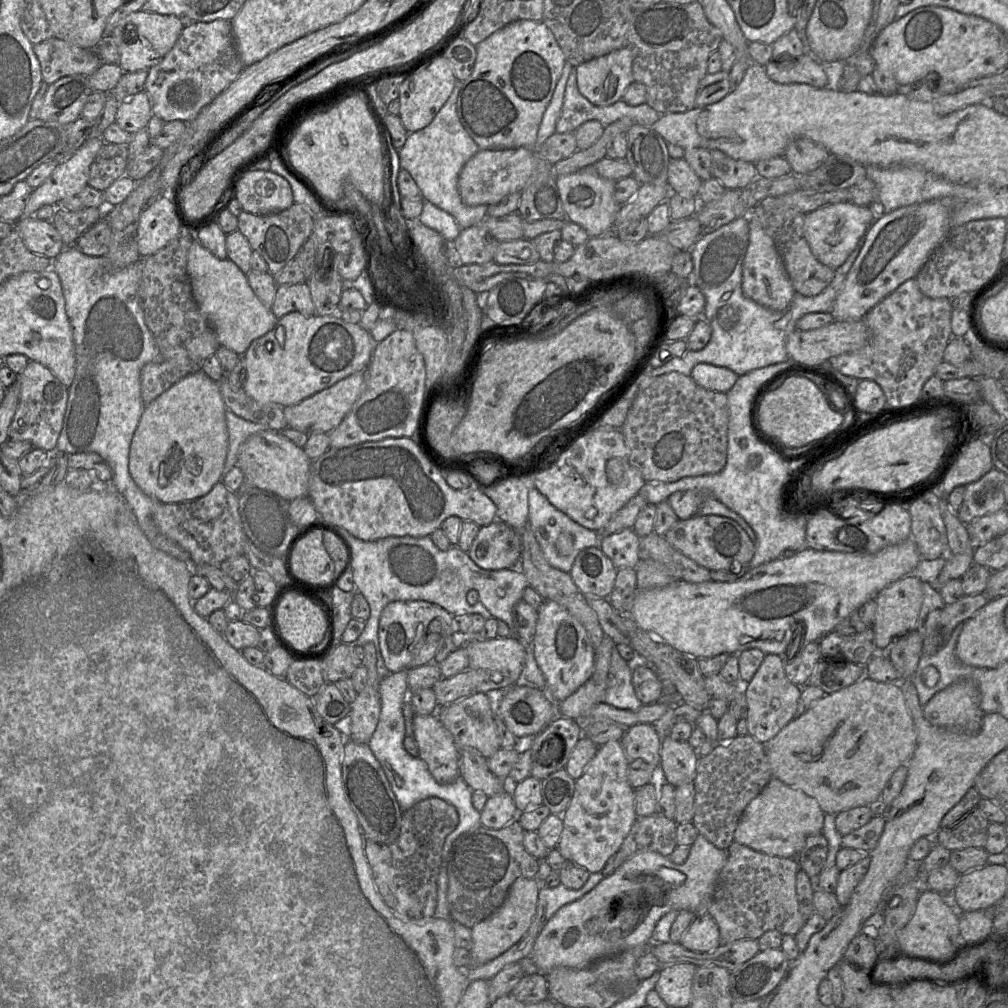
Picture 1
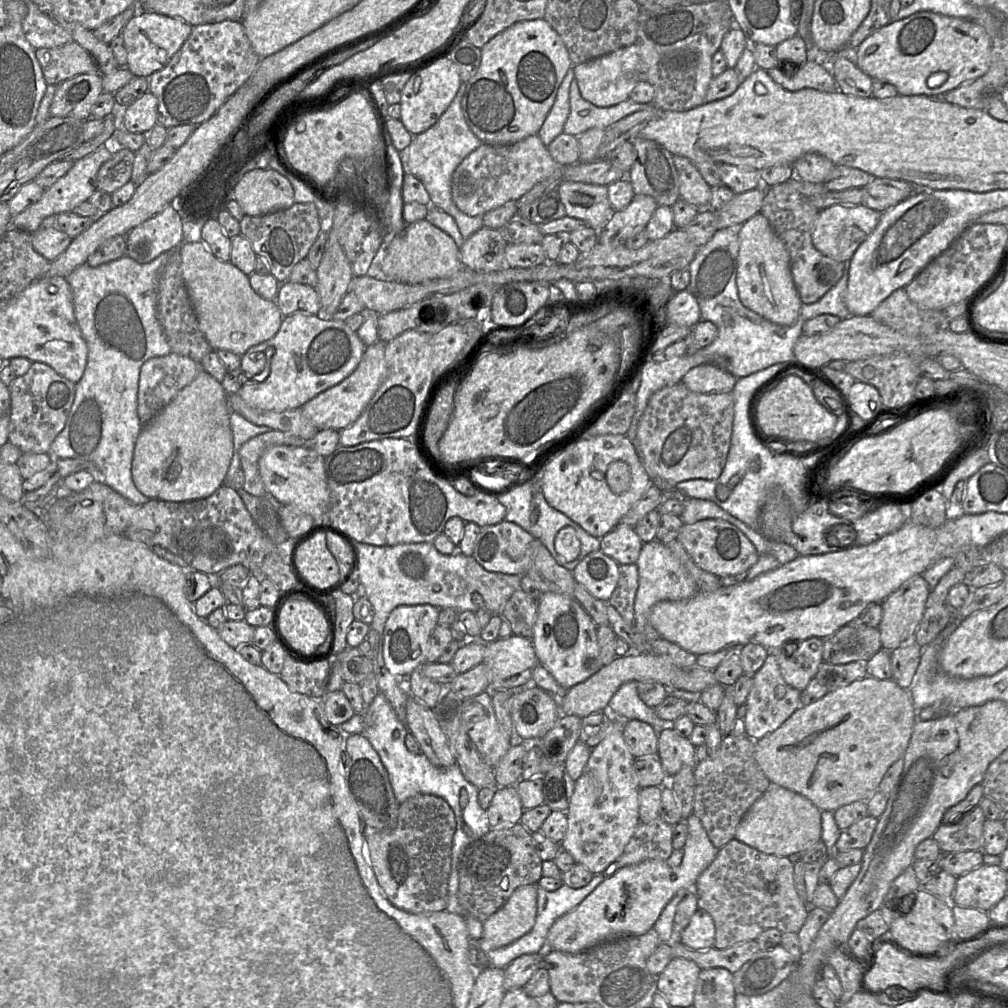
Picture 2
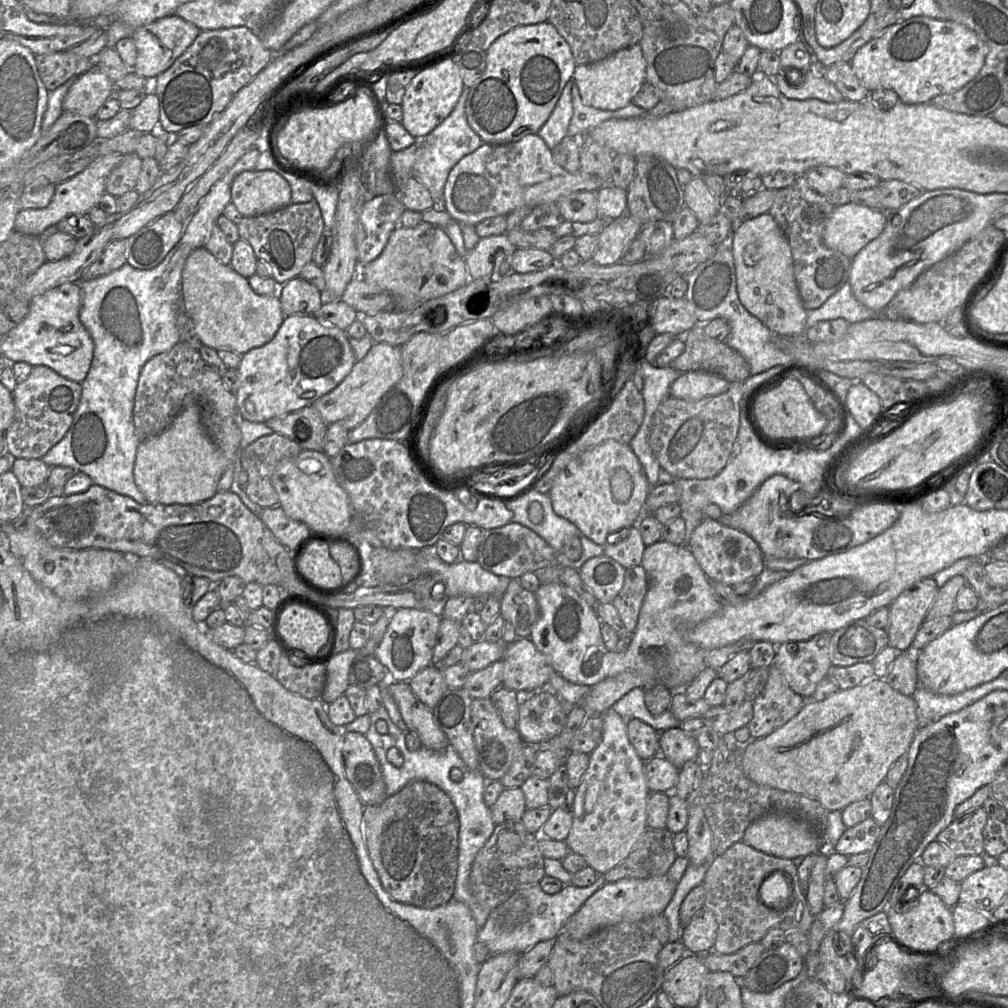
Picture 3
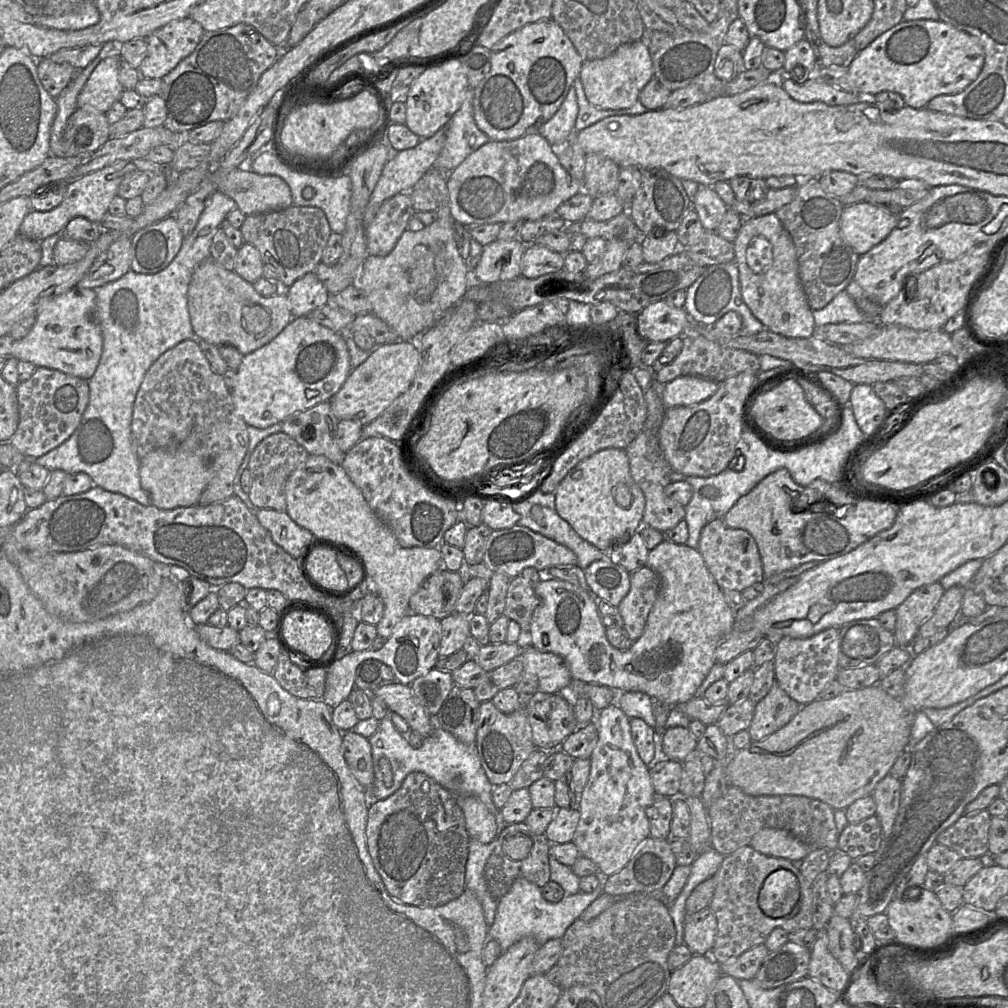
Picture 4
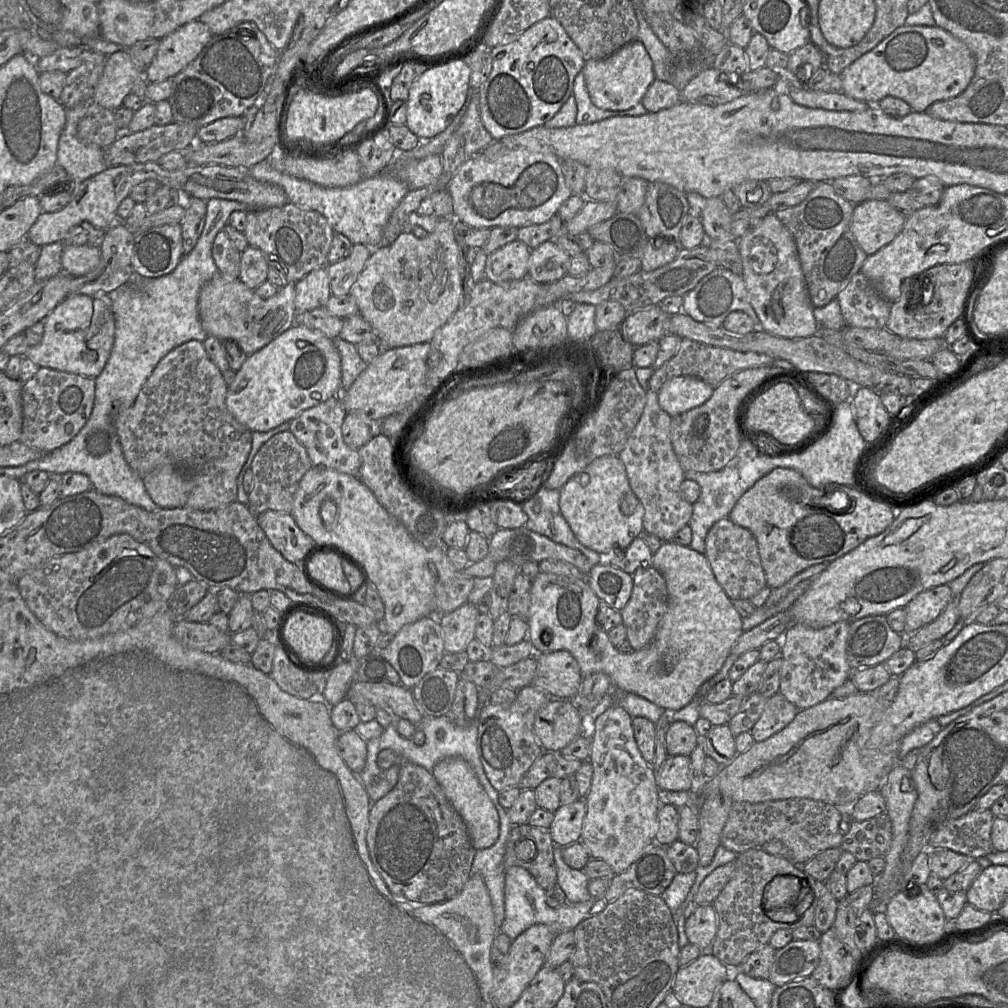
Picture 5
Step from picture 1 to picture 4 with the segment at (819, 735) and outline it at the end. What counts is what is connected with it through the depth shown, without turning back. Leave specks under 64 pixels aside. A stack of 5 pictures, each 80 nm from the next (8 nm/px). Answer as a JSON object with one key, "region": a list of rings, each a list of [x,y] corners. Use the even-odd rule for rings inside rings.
{"region":[[[879,684],[846,690],[829,700],[814,700],[781,729],[760,741],[751,741],[742,750],[733,751],[725,765],[727,784],[752,796],[805,796],[823,801],[834,810],[846,809],[854,801],[871,795],[896,759],[909,749],[913,716],[900,699],[889,695]]]}

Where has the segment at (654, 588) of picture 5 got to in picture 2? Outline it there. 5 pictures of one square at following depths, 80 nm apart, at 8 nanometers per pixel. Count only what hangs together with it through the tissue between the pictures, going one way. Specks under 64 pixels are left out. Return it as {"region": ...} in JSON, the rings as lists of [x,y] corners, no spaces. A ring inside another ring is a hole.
{"region":[[[636,564],[619,566],[619,580],[608,604],[612,605],[627,623],[634,623],[634,604],[639,586]]]}

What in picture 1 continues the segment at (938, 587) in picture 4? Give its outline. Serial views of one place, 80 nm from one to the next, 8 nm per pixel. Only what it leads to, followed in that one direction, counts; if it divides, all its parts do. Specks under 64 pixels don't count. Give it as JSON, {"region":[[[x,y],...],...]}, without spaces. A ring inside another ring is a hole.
{"region":[[[912,574],[892,582],[874,597],[877,609],[872,629],[876,650],[886,652],[894,639],[916,630],[918,616],[923,602],[922,582]]]}

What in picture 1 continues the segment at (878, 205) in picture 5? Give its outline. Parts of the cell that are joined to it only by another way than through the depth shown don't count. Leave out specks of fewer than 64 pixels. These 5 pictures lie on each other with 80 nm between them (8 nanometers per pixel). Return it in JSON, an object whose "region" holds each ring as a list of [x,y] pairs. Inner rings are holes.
{"region":[[[850,201],[828,204],[805,214],[803,231],[809,247],[822,264],[837,269],[853,252],[876,220],[872,209]]]}

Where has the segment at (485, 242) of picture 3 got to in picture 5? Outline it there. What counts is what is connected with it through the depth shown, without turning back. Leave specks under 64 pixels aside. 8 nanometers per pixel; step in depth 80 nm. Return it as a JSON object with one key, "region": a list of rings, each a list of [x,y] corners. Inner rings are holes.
{"region":[[[518,239],[487,256],[486,279],[493,282],[519,280],[528,276],[531,249]]]}

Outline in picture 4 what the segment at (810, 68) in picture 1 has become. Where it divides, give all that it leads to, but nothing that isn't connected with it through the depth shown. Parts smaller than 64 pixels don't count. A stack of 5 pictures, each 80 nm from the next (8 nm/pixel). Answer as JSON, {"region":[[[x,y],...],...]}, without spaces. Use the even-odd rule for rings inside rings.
{"region":[[[814,74],[803,84],[794,84],[785,79],[781,85],[782,89],[795,101],[801,103],[822,102],[829,106],[851,105],[863,101],[863,96],[852,94],[841,89],[834,88]]]}

